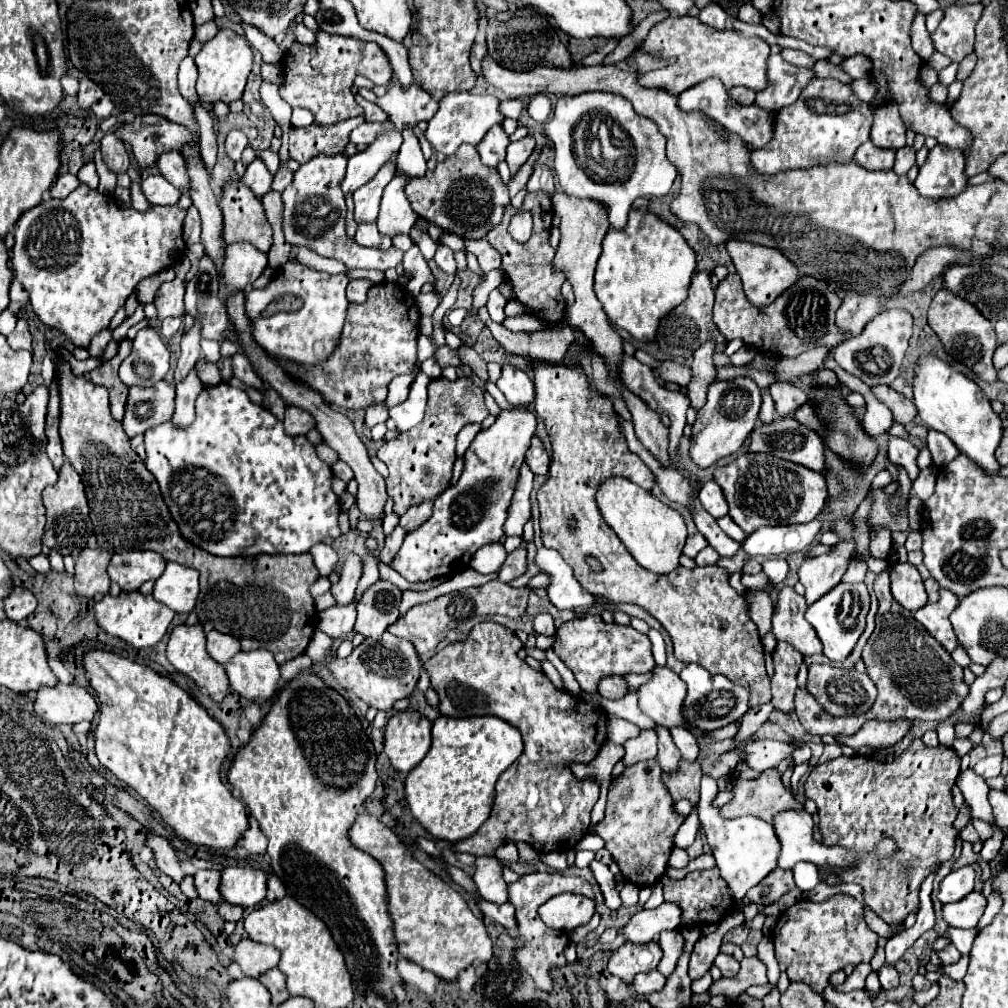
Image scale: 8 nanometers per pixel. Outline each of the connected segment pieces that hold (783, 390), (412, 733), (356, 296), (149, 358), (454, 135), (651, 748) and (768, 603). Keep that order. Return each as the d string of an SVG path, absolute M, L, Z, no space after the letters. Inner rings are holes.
M773 383L769 387L769 393L771 393L777 413L781 417L793 415L801 405L807 403L807 393L793 383Z
M401 711L391 715L385 727L385 753L399 773L413 771L431 745L431 721L419 711Z
M355 279L347 285L347 299L351 303L363 303L367 299L367 291L373 283L369 279Z
M143 329L133 339L129 357L119 367L121 381L131 385L155 385L169 371L169 349L155 329Z
M453 91L447 93L439 101L439 109L433 115L433 119L427 123L427 129L423 131L423 137L433 145L435 151L443 155L455 153L455 149L461 143L479 145L479 141L485 137L485 133L493 125L503 125L505 115L501 113L501 101L495 95L473 95L469 91Z
M643 730L639 737L627 740L623 747L625 765L633 765L643 759L653 759L657 755L657 735L653 733L653 730Z
M745 591L743 593L747 605L749 605L749 613L751 619L755 621L759 635L763 637L767 631L771 631L771 613L773 613L773 601L767 593L761 591Z

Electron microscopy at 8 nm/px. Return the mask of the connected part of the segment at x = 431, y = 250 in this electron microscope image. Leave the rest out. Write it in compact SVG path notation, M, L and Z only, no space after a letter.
M413 227L413 233L411 233L411 239L417 243L417 247L421 249L425 261L431 261L433 255L435 255L435 249L437 249L437 243L427 235L427 233L421 233L419 229Z

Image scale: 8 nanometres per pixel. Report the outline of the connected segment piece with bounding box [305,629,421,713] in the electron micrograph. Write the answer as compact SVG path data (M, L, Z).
M315 629L313 639L305 653L313 659L313 663L323 663L331 671L331 675L337 679L341 689L355 693L369 707L389 713L393 709L393 703L397 699L409 697L419 681L421 661L419 661L415 647L409 641L403 641L395 635L391 635L389 631L385 631L381 639L367 637L361 645L357 645L353 649L353 653L347 659L337 657L331 651L331 645L333 645L333 639L327 637L323 631Z

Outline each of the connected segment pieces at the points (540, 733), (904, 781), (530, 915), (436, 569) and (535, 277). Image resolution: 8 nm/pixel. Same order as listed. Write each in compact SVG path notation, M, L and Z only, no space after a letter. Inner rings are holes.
M495 621L477 623L467 639L449 643L445 649L435 653L423 663L423 669L429 673L431 687L437 691L441 703L439 709L447 717L471 717L471 715L495 715L511 725L515 725L523 733L523 741L543 741L543 751L535 747L525 747L523 755L499 777L497 781L497 797L491 811L491 817L485 821L483 827L473 837L455 845L455 851L479 855L493 855L493 851L507 841L525 841L537 853L551 853L571 851L587 833L591 825L591 809L599 799L599 785L595 781L581 781L577 779L569 765L571 763L589 763L601 743L607 739L607 713L589 705L579 697L567 695L567 691L559 691L551 685L547 675L533 671L525 661L517 657L521 649L519 637L509 631L505 625Z
M913 739L909 749L897 755L893 761L877 761L865 755L853 757L837 757L823 765L813 767L805 781L805 797L815 801L819 809L819 827L823 833L825 845L843 845L851 849L859 849L859 853L867 853L863 857L863 865L853 869L851 873L839 875L845 883L859 883L863 887L865 903L885 921L885 923L903 923L911 911L919 909L919 885L931 873L933 867L947 861L953 855L957 831L953 821L957 817L957 809L953 807L951 789L959 777L959 757L951 747L927 747L921 739ZM889 835L899 841L899 853L893 861L875 861L871 857L871 849L875 849L875 841L879 837Z
M529 873L529 875L523 875L515 883L509 885L509 903L515 905L517 935L519 935L519 941L517 941L517 947L515 947L515 953L513 953L515 961L535 979L535 985L539 989L547 991L547 993L553 991L551 971L567 965L563 951L569 945L569 933L557 931L557 929L551 929L551 927L543 925L537 909L547 899L551 899L553 895L567 893L567 891L579 891L581 895L593 897L591 885L585 879L581 879L581 877L565 877L561 873Z
M513 407L511 411L501 409L495 423L489 429L481 429L477 433L477 437L465 451L465 467L459 481L451 489L447 489L447 493L441 493L441 497L435 499L431 519L405 535L405 541L395 561L391 563L391 567L399 575L403 575L411 583L427 581L443 575L455 575L457 571L469 567L469 559L481 545L499 541L503 537L503 523L507 519L507 509L511 505L511 497L519 479L519 469L525 461L525 453L531 447L531 439L535 437L535 429L537 429L535 413L529 407Z
M531 197L531 213L533 213L533 235L527 243L517 243L509 235L509 219L513 217L513 207L509 205L505 209L503 221L491 229L487 235L487 241L501 253L501 271L507 275L515 297L529 307L529 311L537 313L541 319L549 323L561 323L563 321L563 297L561 297L561 285L565 281L563 273L555 273L551 269L551 261L555 257L555 249L549 245L549 229L551 229L551 219L553 219L553 209L551 209L551 199L549 197Z

